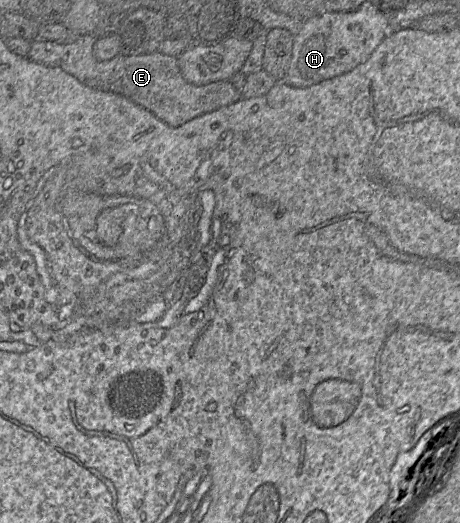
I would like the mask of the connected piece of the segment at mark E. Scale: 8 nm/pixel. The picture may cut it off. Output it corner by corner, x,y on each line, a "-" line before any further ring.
94,34
73,37
65,43
35,39
31,41
27,58
46,66
59,67
90,88
123,95
172,127
178,127
199,115
215,111
242,98
242,93
229,80
201,86
187,82
181,75
177,57
158,51
141,55
119,53
110,60
100,61
93,54
95,40

